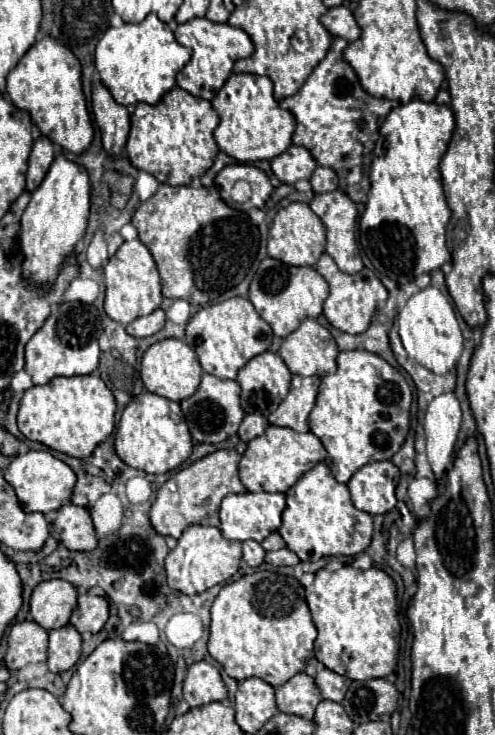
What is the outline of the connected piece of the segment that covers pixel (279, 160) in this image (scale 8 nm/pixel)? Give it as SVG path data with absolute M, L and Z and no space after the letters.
M290 145L282 155L272 159L274 175L288 185L294 185L300 179L308 179L316 169L316 161L306 147Z

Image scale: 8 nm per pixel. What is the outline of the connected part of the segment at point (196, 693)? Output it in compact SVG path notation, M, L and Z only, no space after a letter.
M198 661L188 667L184 681L184 699L190 707L200 707L212 701L224 701L226 697L226 685L214 665Z

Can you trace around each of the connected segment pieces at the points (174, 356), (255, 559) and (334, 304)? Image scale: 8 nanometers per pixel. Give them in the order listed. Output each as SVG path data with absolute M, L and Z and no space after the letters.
M164 339L154 343L142 357L142 381L150 393L162 395L172 401L182 401L196 393L202 379L198 355L180 339Z
M244 541L242 543L242 549L244 549L244 561L250 567L258 567L264 561L266 551L262 549L262 545L258 541Z
M324 253L316 267L314 267L330 285L330 295L324 303L324 315L328 319L328 323L344 333L364 333L370 325L370 319L374 315L374 311L378 309L378 305L381 305L388 298L388 291L380 279L370 271L370 269L362 269L360 273L356 275L348 275L348 273L342 273L338 269L338 265L334 263L334 259Z

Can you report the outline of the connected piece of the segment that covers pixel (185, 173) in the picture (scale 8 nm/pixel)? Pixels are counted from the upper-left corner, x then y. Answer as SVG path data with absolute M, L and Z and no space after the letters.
M174 87L156 105L136 105L126 153L136 169L152 173L160 183L190 185L194 177L202 177L212 167L218 155L218 145L214 141L214 129L218 123L220 117L210 101Z

